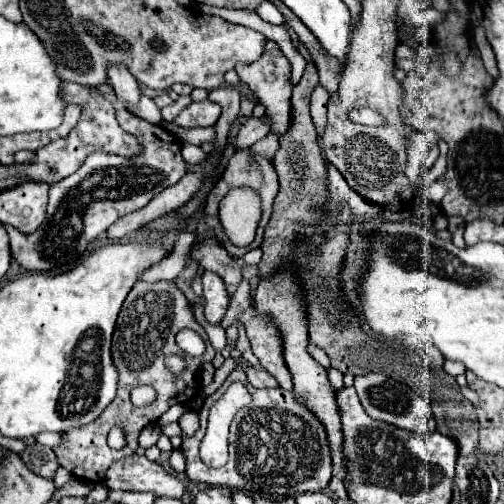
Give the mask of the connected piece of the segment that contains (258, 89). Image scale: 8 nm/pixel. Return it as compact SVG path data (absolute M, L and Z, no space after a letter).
M268 40L266 42L266 54L252 64L242 64L236 66L236 72L240 76L242 82L246 82L250 86L250 90L254 92L254 96L258 98L258 102L264 106L264 118L270 122L270 132L276 134L278 138L282 138L290 124L292 124L292 80L290 80L290 62L288 58L280 52L280 48Z

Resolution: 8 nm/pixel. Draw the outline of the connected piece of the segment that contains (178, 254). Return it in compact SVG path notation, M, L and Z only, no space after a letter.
M180 230L178 238L174 243L172 253L166 260L162 260L162 264L156 264L152 268L148 268L138 280L146 280L146 282L156 282L156 280L174 280L188 259L190 253L190 244L194 242L194 232L192 230Z

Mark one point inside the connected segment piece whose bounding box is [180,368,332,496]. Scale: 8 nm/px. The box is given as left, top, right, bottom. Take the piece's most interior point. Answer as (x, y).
(276, 447)

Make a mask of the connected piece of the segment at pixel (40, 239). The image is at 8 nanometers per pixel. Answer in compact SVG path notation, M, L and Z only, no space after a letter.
M124 108L116 110L116 120L118 120L122 130L126 130L128 134L132 134L138 140L138 144L142 146L140 154L136 154L136 156L118 156L118 154L98 152L98 150L90 152L86 156L84 164L72 176L66 176L60 182L50 186L48 214L46 214L46 220L42 222L42 226L34 234L22 234L14 226L4 224L4 228L8 232L8 238L10 238L12 258L22 268L26 268L30 272L52 272L56 268L62 268L62 266L70 264L72 258L80 258L86 252L90 240L94 240L98 234L106 232L116 220L124 218L126 214L144 208L152 198L156 198L162 190L174 186L186 174L186 162L182 160L182 154L180 154L180 140L174 134L170 134L160 124L150 124L150 122L130 114Z

